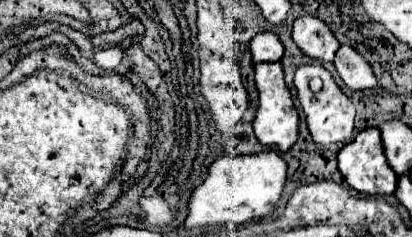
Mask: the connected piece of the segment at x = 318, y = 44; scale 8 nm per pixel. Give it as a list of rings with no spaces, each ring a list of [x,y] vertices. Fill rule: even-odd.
[[[301,16],[293,22],[293,42],[303,54],[321,62],[333,62],[339,48],[339,42],[329,26],[315,16]]]

